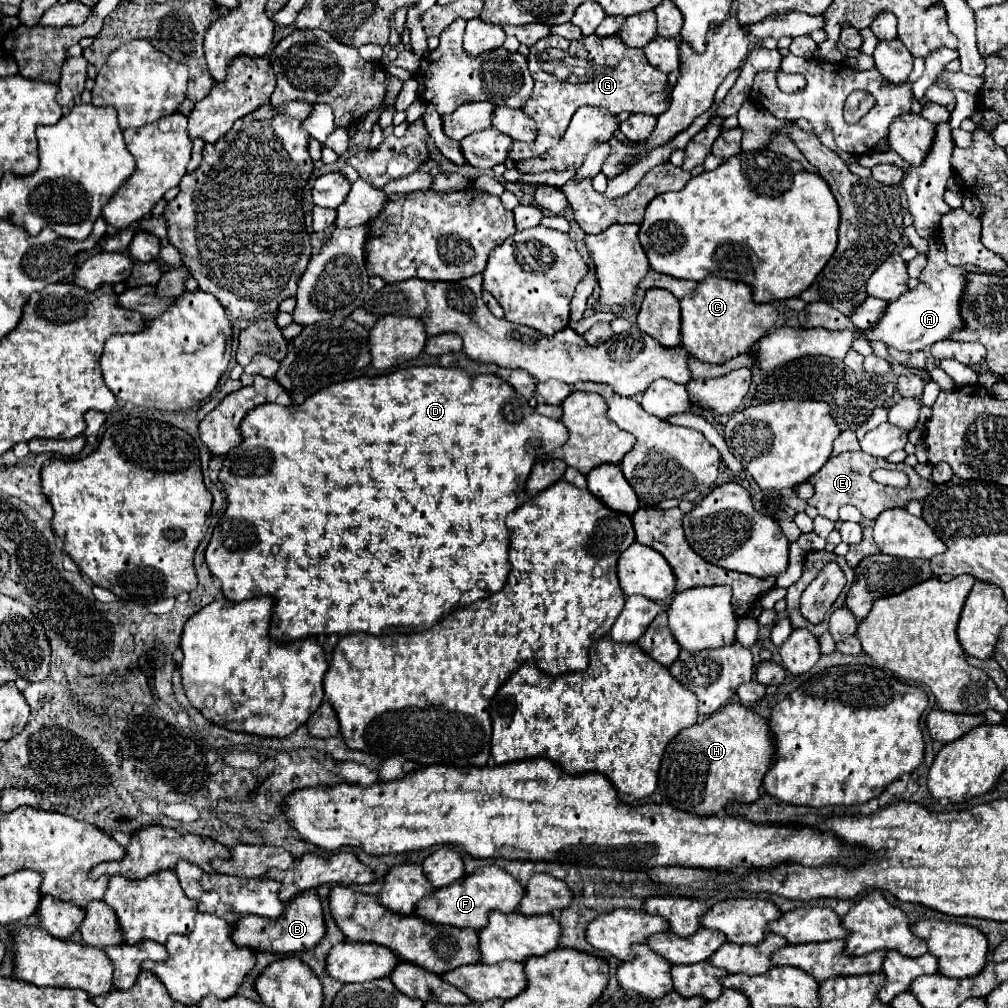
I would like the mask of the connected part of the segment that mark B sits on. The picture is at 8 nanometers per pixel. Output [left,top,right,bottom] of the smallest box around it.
[231,890,325,954]

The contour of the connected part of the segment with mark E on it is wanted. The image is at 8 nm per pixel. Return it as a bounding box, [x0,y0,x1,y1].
[807,450,933,522]

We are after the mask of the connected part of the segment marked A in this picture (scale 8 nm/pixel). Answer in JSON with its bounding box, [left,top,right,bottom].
[861,236,969,352]

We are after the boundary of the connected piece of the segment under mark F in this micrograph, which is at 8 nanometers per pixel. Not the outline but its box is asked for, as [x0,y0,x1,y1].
[415,866,525,930]

